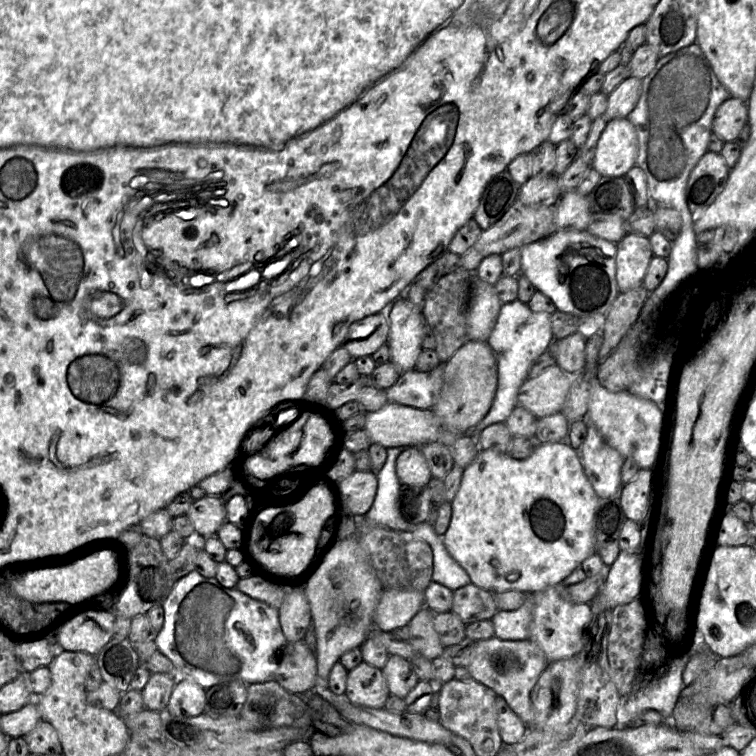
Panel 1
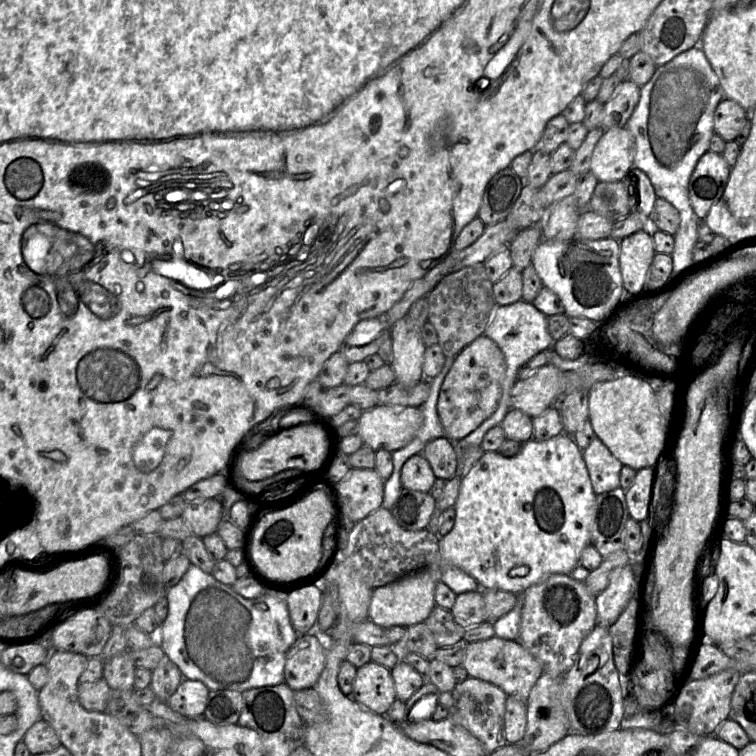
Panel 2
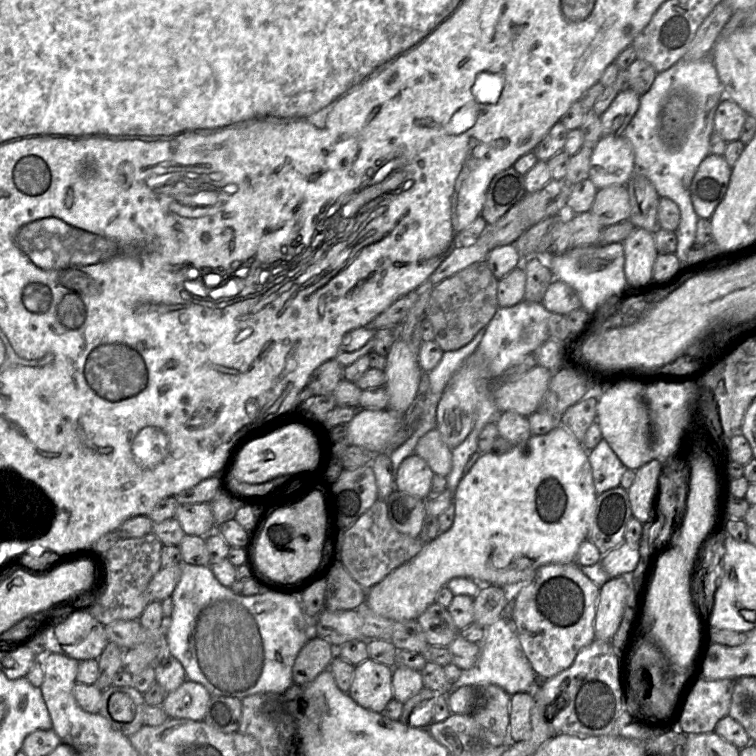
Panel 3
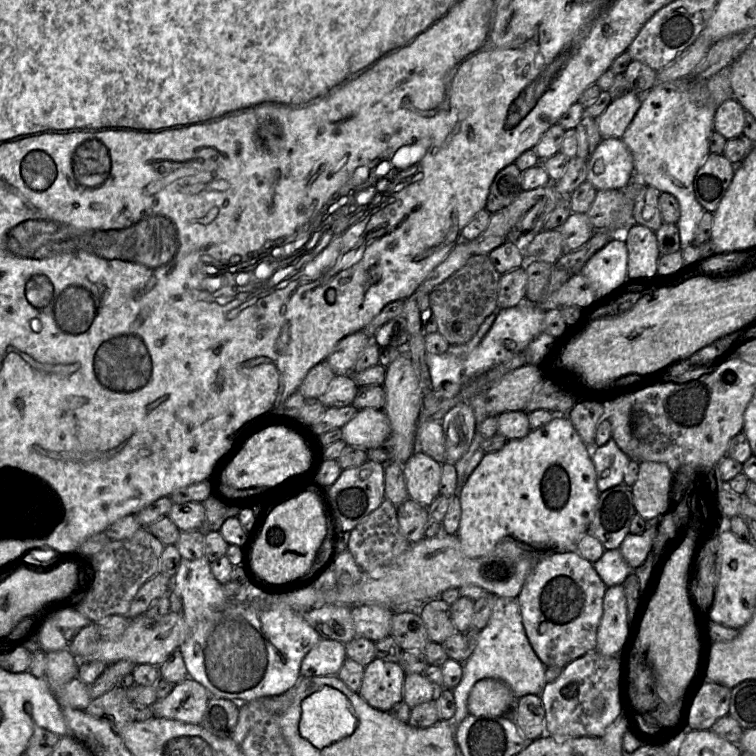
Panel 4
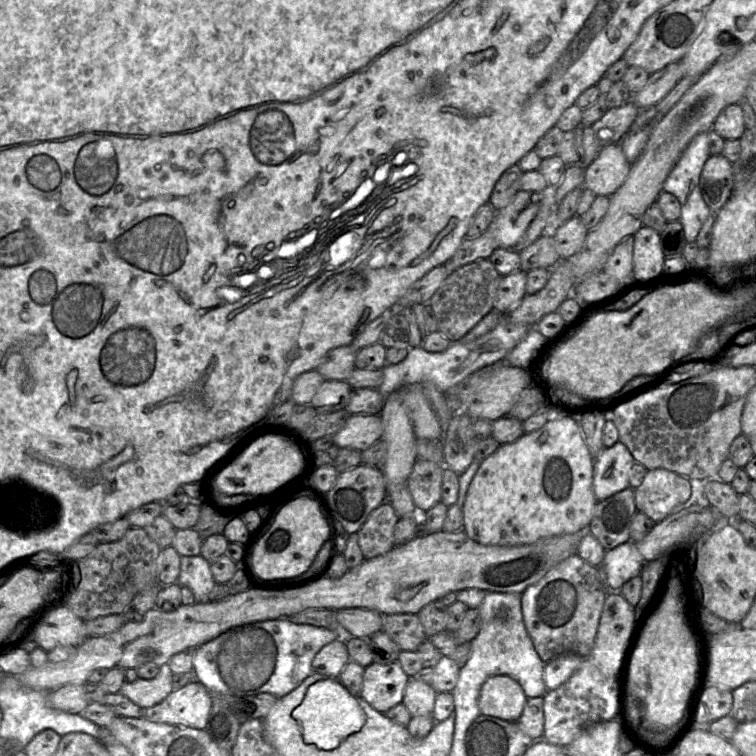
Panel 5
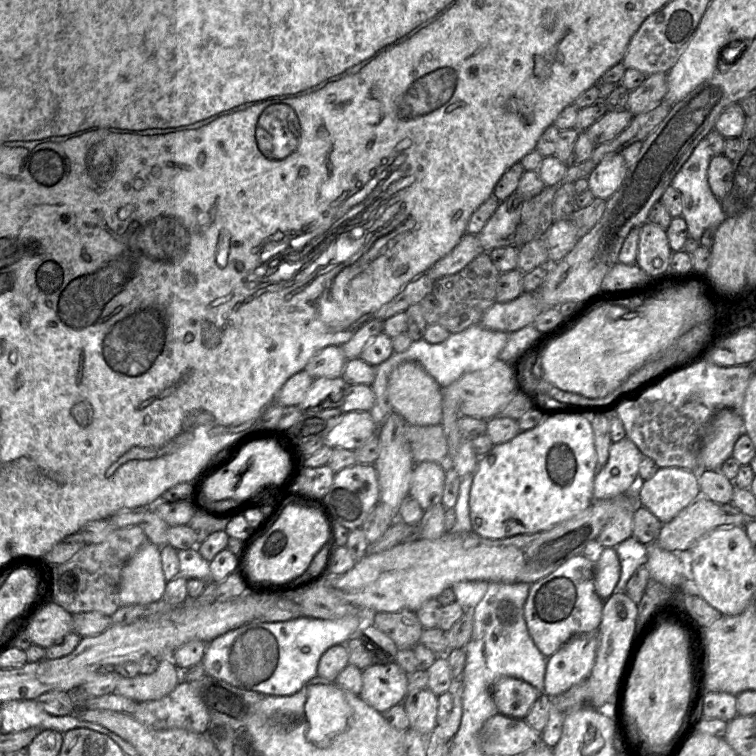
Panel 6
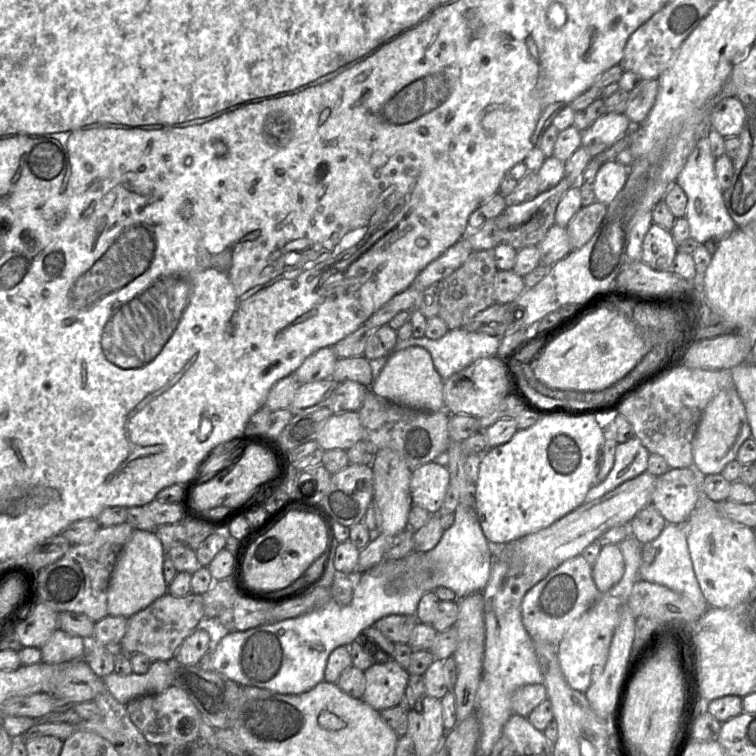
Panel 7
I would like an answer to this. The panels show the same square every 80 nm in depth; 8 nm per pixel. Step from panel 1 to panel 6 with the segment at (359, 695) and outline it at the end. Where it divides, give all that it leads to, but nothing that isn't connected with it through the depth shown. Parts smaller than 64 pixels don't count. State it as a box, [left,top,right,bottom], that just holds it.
[360,663,409,713]

